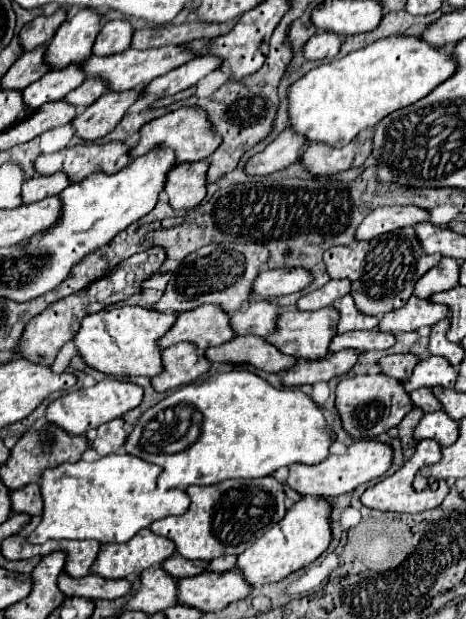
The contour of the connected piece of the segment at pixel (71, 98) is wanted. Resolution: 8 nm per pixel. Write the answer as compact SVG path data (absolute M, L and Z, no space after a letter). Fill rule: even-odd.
M86 79L80 87L70 91L64 99L76 105L78 109L86 109L104 93L106 93L106 83L102 83L102 79Z

